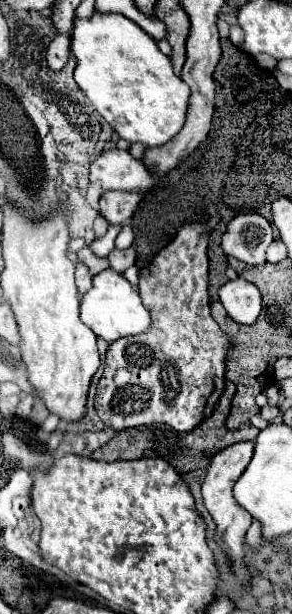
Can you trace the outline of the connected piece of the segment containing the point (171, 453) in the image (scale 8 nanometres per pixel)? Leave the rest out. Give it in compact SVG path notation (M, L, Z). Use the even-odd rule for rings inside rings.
M226 379L226 387L224 387L224 393L220 395L220 401L216 403L212 415L208 419L204 419L194 431L188 431L188 433L176 433L176 431L170 431L170 429L164 429L164 427L136 427L136 429L124 429L124 431L118 431L104 447L96 449L92 453L92 459L96 461L118 461L118 459L142 459L142 457L158 457L158 459L164 459L168 461L178 473L188 473L188 471L194 471L194 469L204 469L210 461L210 457L214 457L218 451L222 451L224 447L232 445L232 443L238 443L238 441L248 441L256 437L258 429L252 427L252 425L242 425L238 429L232 429L228 431L224 427L224 421L230 413L230 401L236 393L236 387L232 381Z

